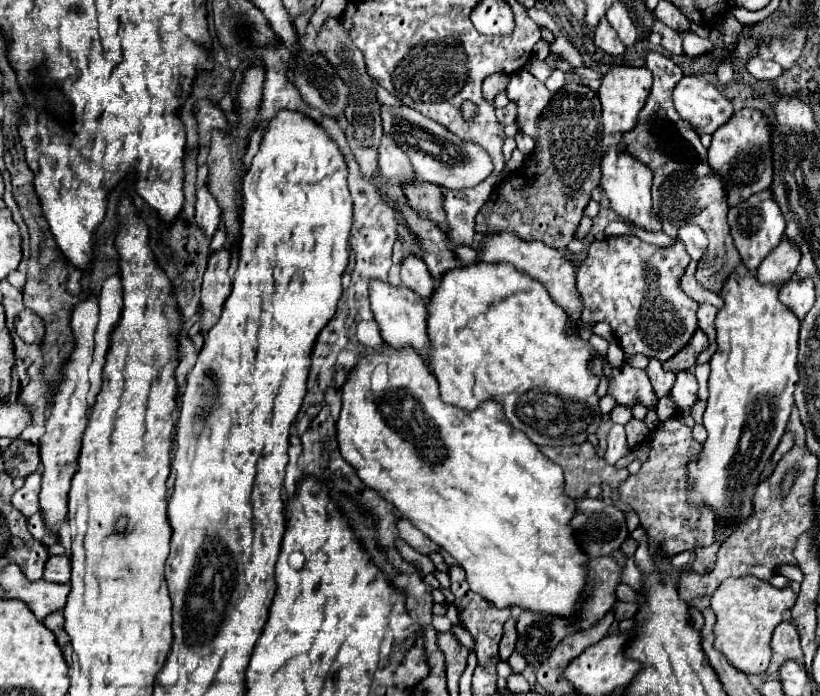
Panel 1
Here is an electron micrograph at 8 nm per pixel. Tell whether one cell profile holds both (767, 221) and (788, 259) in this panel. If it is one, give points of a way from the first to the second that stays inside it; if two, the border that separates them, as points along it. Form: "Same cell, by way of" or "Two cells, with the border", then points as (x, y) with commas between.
Two cells, with the border (755, 274), (758, 266), (766, 259), (766, 256), (769, 256), (770, 252), (773, 252), (774, 248), (777, 248), (778, 244), (781, 244), (785, 237)

